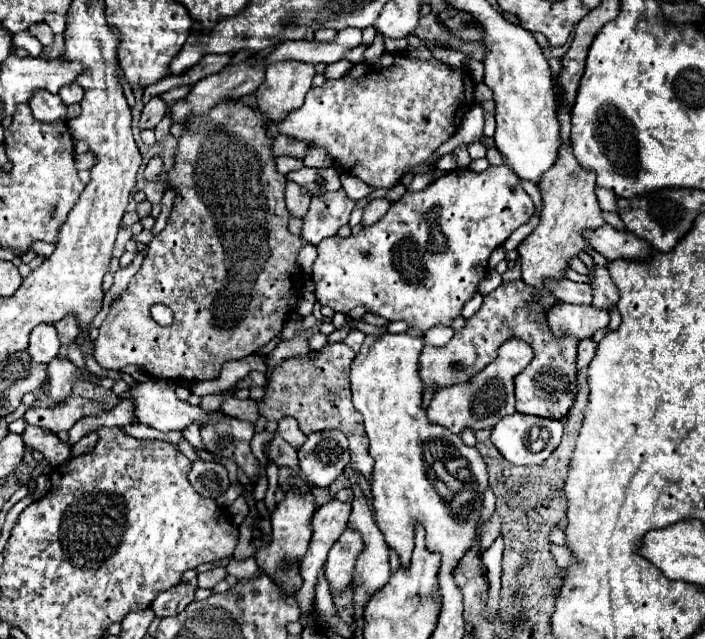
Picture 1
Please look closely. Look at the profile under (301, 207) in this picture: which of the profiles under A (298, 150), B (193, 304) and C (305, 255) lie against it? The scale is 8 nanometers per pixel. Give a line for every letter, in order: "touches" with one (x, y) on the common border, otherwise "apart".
A: apart
B: touches (284, 200)
C: apart

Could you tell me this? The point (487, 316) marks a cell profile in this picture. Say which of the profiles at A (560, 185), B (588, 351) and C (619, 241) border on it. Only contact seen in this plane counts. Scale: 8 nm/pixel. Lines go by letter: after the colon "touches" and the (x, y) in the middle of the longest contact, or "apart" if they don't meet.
A: touches (535, 291)
B: touches (576, 355)
C: apart

